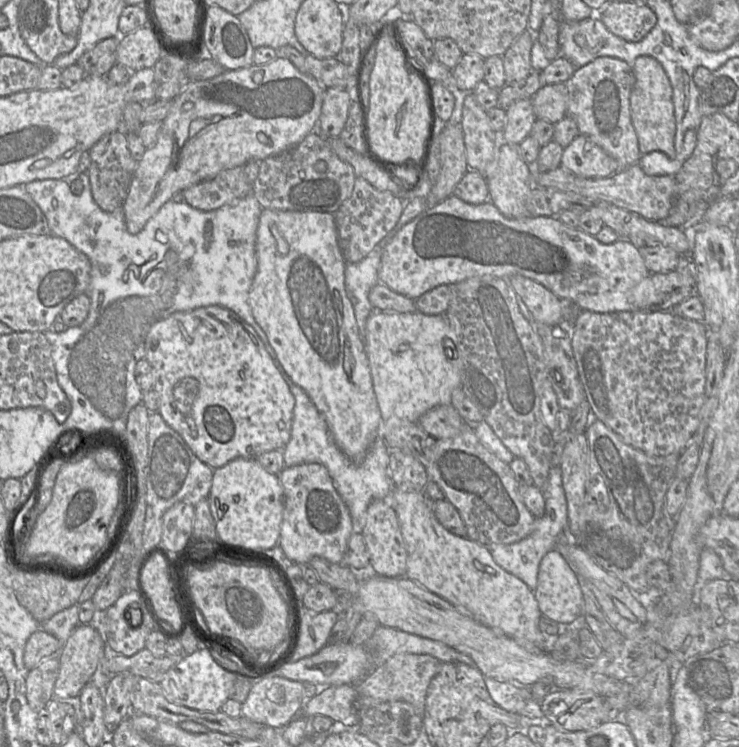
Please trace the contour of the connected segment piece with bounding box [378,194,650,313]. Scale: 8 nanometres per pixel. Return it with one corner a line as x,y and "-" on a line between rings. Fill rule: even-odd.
454,194
426,209
413,220
406,223
384,247
381,256
379,269
379,282
386,285
391,290
409,297
413,300
422,294
439,285
454,285
472,277
492,276
496,278
508,279
514,275
521,275
534,280
551,291
559,299
569,299
574,301
582,310
595,313
613,313
624,311
646,311
638,310
627,299
627,293
650,274
640,250
628,239
621,238
613,244
602,244
595,236
590,236
579,228
573,229
562,223
557,217
524,217
519,219
508,218
500,213
496,206
489,200
480,204
470,204
464,202

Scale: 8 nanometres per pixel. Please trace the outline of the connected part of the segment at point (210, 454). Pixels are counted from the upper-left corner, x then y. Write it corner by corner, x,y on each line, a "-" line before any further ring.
211,305
175,312
155,322
145,337
144,358
154,369
153,390
159,397
159,414
212,469
236,458
257,458
268,451
283,450
289,442
294,396
259,336
232,311

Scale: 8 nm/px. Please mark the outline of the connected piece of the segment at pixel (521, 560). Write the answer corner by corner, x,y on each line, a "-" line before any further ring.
550,466
548,479
542,494
545,501
545,511
541,516
535,518
531,531
525,538
511,544
492,544
487,546
495,563
508,573
518,577
531,590
534,590
537,584
541,559
548,551
556,548
556,543
561,539
561,533
567,527
567,501
559,466

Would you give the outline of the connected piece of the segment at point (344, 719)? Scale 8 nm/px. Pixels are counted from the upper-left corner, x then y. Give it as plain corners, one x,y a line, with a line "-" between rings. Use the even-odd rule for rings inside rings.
332,685
306,701
297,716
324,715
346,726
359,724
356,712
357,692
354,685

